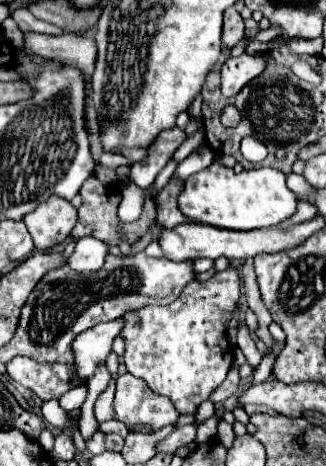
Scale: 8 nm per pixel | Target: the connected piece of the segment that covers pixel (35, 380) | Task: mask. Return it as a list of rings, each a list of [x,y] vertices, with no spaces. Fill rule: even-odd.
[[[14,357],[14,359],[8,361],[6,367],[8,367],[10,379],[14,379],[14,381],[20,383],[22,387],[30,389],[32,393],[36,393],[42,401],[60,399],[66,391],[74,389],[74,387],[78,387],[78,385],[84,383],[84,381],[76,375],[76,367],[74,367],[74,365],[62,365],[62,363],[58,363],[58,365],[42,365],[42,363],[34,361],[34,359],[28,359],[28,357]]]

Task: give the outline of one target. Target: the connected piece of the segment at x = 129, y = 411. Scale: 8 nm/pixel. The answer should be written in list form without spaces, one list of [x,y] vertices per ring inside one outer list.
[[[126,373],[118,377],[114,397],[114,419],[122,421],[130,431],[146,427],[158,431],[178,421],[178,411],[168,397],[156,395],[142,379]]]

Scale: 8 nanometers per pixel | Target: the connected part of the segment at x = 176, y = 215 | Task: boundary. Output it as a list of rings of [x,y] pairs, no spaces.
[[[172,177],[170,183],[160,191],[158,199],[160,199],[160,205],[158,205],[158,223],[166,229],[174,227],[174,225],[180,225],[180,223],[190,223],[186,221],[186,217],[182,217],[182,211],[178,209],[178,193],[182,191],[182,179],[178,177]]]

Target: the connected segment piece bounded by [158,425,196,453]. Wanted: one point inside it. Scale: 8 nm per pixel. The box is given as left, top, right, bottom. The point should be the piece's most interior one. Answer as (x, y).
(187, 434)

